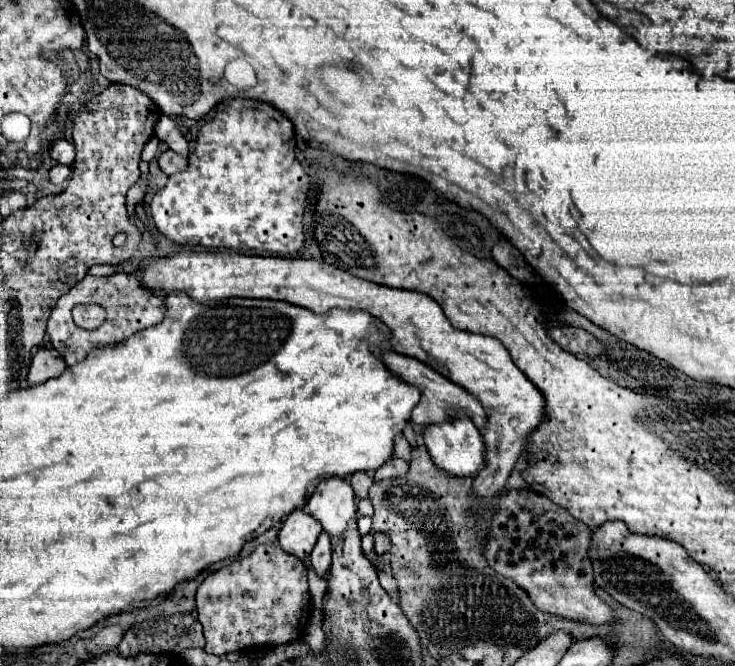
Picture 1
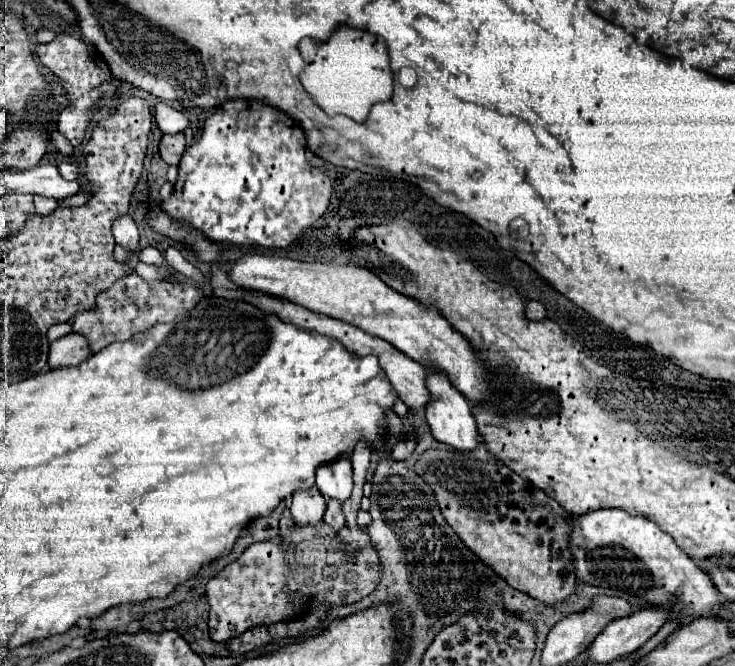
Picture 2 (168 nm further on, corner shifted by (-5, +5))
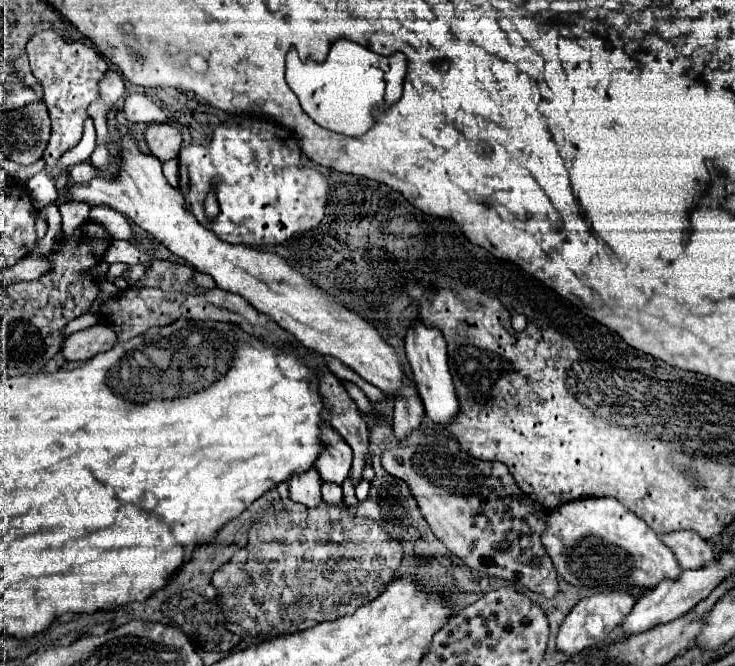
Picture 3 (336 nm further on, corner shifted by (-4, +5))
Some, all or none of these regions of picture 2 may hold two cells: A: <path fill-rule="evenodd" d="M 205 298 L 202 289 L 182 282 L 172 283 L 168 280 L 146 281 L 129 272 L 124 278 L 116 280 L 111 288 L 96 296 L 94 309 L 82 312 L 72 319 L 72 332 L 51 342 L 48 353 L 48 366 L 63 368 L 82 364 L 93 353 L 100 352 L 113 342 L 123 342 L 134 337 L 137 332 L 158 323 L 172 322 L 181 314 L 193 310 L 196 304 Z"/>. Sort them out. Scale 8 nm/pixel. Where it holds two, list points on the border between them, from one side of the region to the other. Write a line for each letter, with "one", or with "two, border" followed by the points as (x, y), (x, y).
A: two, border (72, 331), (83, 335), (93, 352)

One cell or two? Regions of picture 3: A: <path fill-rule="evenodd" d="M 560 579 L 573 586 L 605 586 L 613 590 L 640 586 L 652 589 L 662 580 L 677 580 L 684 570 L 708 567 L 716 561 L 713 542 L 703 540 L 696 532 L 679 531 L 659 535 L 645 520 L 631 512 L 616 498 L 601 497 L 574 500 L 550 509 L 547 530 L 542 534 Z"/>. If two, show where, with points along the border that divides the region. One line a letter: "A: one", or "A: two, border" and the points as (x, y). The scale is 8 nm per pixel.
A: two, border (660, 535), (660, 539), (672, 551), (682, 569)

